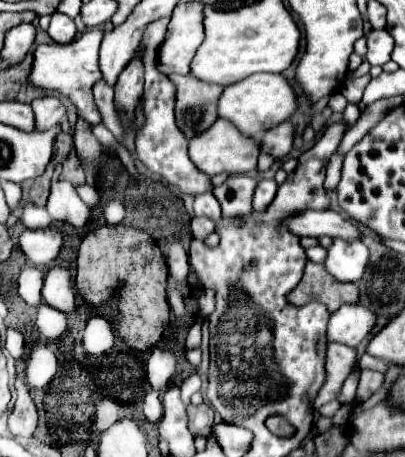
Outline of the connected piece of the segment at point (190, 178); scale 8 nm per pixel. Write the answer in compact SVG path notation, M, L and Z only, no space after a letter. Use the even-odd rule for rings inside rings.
M159 19L153 21L143 35L143 45L145 45L145 117L143 117L143 97L139 99L139 105L135 109L135 119L137 119L137 159L153 173L161 175L169 185L177 185L185 194L198 195L207 191L212 191L209 177L199 171L195 167L195 163L189 159L187 153L187 145L189 141L185 139L185 135L179 131L179 127L175 125L175 115L173 115L173 107L175 107L175 85L173 81L163 75L157 69L157 53L159 47L165 39L165 31L167 31L169 19ZM143 127L143 129L141 129Z

